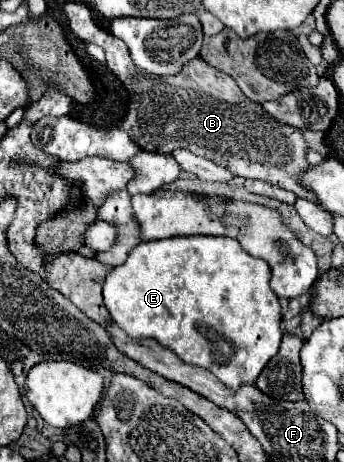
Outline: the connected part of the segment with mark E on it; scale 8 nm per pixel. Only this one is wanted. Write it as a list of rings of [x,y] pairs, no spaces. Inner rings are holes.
[[[174,236],[142,242],[130,250],[128,260],[116,266],[104,282],[104,304],[112,322],[130,338],[152,338],[176,352],[186,364],[210,370],[228,388],[254,384],[266,362],[278,354],[282,310],[270,288],[270,266],[250,256],[234,238],[224,236]]]

